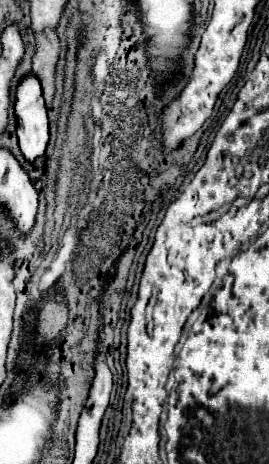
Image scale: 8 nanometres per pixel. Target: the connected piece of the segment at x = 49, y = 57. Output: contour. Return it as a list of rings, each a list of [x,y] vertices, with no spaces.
[[[52,29],[34,33],[34,39],[36,39],[36,51],[32,57],[32,73],[40,79],[44,99],[50,105],[52,97],[54,97],[54,69],[56,69],[60,45],[58,45],[58,37]]]

